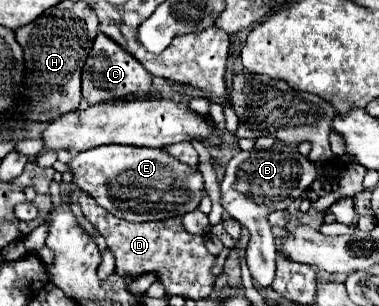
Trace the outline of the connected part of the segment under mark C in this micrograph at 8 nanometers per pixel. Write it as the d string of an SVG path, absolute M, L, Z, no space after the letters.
M99 34L93 42L93 48L89 52L89 58L83 66L83 98L89 104L107 102L113 98L129 98L129 96L141 96L143 92L151 90L151 74L131 56L125 48L119 48L115 40L107 40L107 36Z

